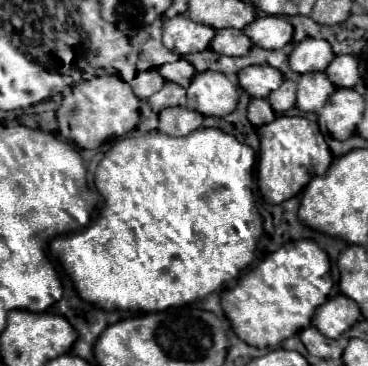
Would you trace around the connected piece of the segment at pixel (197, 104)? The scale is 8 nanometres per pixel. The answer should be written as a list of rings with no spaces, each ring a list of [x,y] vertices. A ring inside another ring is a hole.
[[[221,72],[195,74],[187,88],[187,108],[203,116],[227,116],[237,108],[237,86]]]

